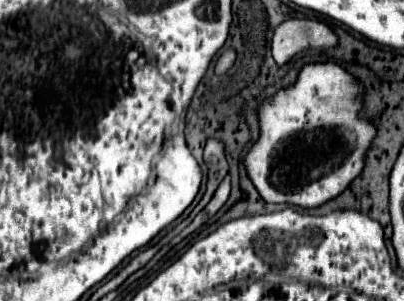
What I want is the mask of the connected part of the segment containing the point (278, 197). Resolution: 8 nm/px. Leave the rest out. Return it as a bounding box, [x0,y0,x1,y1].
[245,62,375,208]

